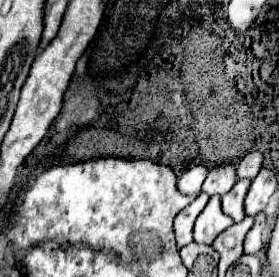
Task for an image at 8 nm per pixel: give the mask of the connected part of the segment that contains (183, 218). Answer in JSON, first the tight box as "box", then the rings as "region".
{"box":[175,193,209,247],"region":[[[201,193],[191,205],[187,205],[183,211],[177,213],[175,217],[175,239],[177,239],[177,247],[185,247],[187,243],[193,241],[193,223],[197,219],[197,215],[203,211],[203,207],[207,205],[209,195]]]}

